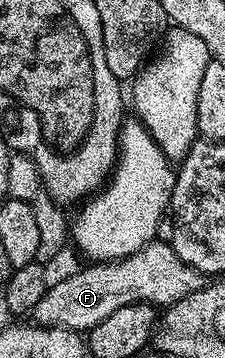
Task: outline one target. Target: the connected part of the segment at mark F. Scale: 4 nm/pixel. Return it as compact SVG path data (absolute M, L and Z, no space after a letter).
M160 242L147 243L125 259L81 266L66 281L49 287L42 301L34 305L31 322L41 327L65 327L71 331L87 333L91 327L98 325L98 321L106 321L110 313L122 309L122 305L150 303L157 309L163 309L202 289L206 282L205 276L198 269L182 262L174 253L171 242Z

